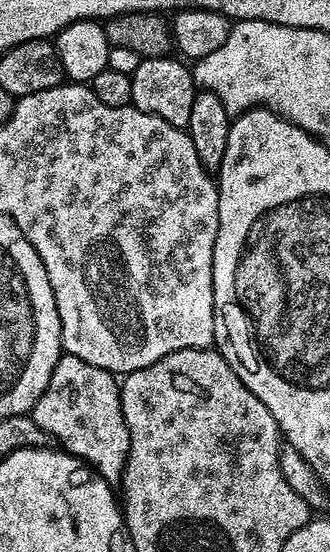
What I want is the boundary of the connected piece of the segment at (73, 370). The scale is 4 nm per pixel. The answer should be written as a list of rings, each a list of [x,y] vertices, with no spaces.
[[[64,353],[53,369],[53,377],[49,377],[49,385],[45,385],[45,393],[41,393],[29,413],[62,450],[82,459],[112,485],[122,480],[129,453],[129,431],[121,409],[120,386],[120,380],[111,372]]]

